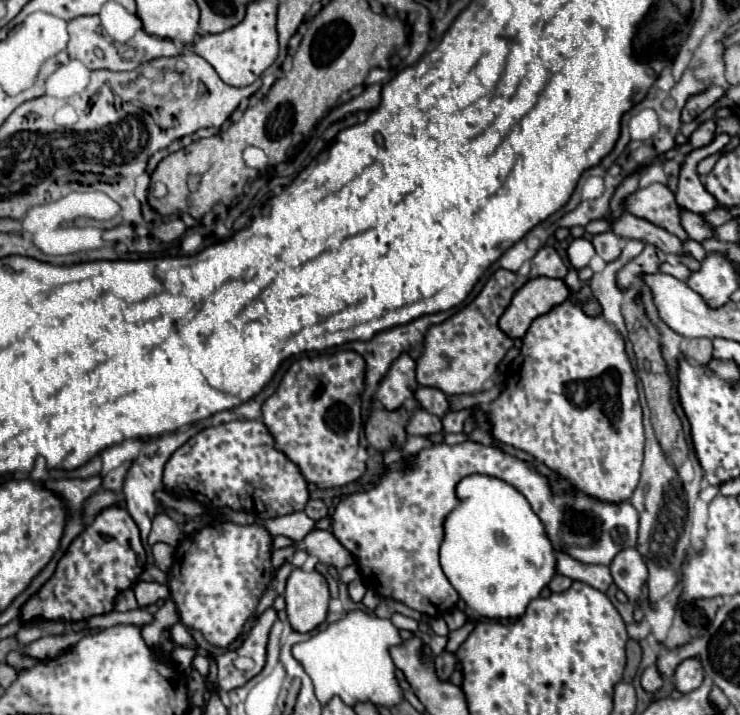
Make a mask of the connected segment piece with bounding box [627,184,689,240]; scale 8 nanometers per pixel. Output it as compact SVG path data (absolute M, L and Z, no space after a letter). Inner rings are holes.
M651 184L645 190L633 192L627 200L627 212L665 228L681 240L689 240L689 234L681 224L681 206L677 204L675 194L663 184Z

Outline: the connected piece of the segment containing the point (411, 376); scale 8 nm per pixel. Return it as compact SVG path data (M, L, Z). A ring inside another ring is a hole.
M405 354L393 362L393 368L389 368L389 376L381 380L377 388L377 398L385 410L397 410L405 404L405 400L415 400L415 390L415 360Z

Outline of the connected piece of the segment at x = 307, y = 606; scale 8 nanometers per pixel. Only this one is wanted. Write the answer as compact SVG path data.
M295 568L287 578L285 588L285 610L293 630L315 630L327 616L329 598L329 586L323 574L319 574L317 570L305 572L303 568Z

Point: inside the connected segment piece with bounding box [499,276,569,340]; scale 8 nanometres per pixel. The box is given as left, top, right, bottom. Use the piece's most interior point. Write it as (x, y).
(539, 295)

